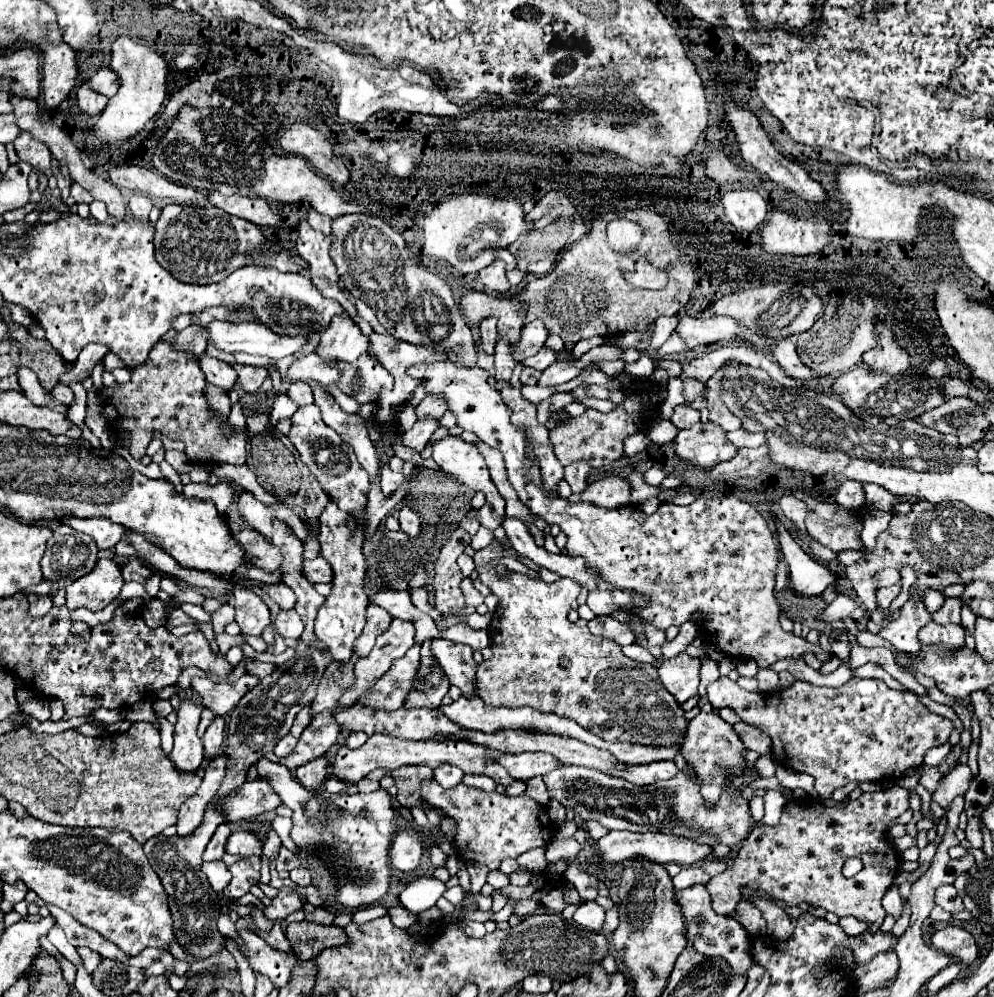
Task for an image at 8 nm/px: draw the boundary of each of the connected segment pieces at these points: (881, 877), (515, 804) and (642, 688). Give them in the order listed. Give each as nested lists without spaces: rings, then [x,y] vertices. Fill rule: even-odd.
[[[894,785],[884,791],[864,793],[856,801],[850,801],[848,805],[838,807],[838,809],[830,809],[818,801],[808,801],[808,799],[812,797],[804,797],[804,801],[788,801],[782,811],[780,823],[776,827],[754,827],[752,829],[748,839],[742,843],[734,859],[734,865],[706,883],[706,889],[712,897],[712,909],[720,915],[732,915],[734,905],[742,899],[740,889],[748,887],[750,891],[764,893],[770,899],[786,901],[788,905],[798,905],[806,901],[814,907],[822,907],[840,917],[854,915],[860,921],[870,921],[870,929],[878,929],[886,917],[886,911],[882,909],[880,901],[884,893],[890,889],[896,873],[900,871],[898,867],[902,863],[900,853],[886,839],[886,829],[896,817],[909,808],[909,791]],[[850,857],[858,857],[864,863],[864,867],[860,873],[846,879],[842,875],[842,867],[844,867],[844,861]]]
[[[434,779],[422,781],[420,795],[430,805],[444,809],[452,819],[458,821],[458,833],[454,837],[456,853],[464,861],[478,861],[488,869],[498,869],[502,859],[518,857],[532,847],[546,847],[554,831],[546,807],[526,795],[508,797],[496,791],[484,793],[474,787],[466,787],[464,783],[458,783],[452,789],[442,789]]]
[[[492,543],[486,549],[476,551],[474,555],[480,581],[488,585],[490,591],[498,597],[498,607],[488,627],[492,641],[490,643],[492,659],[482,663],[476,671],[480,699],[490,707],[534,707],[536,711],[542,713],[554,713],[558,717],[574,719],[578,725],[586,727],[604,741],[628,741],[654,747],[682,745],[688,721],[674,695],[670,695],[662,687],[656,667],[646,663],[636,663],[624,657],[616,641],[592,635],[588,627],[578,627],[576,623],[568,621],[568,611],[580,593],[578,583],[574,583],[572,579],[544,583],[520,573],[512,573],[512,577],[502,579],[502,575],[496,575],[494,565],[490,565],[496,559],[502,559],[502,549],[498,543]],[[506,597],[514,597],[510,599],[508,605],[510,607],[508,617],[506,617]]]

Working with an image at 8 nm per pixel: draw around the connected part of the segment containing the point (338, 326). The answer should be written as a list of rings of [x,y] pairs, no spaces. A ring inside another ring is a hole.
[[[338,315],[334,323],[328,323],[320,337],[320,347],[316,349],[326,361],[356,361],[366,349],[370,341],[360,331],[360,327],[348,317]]]

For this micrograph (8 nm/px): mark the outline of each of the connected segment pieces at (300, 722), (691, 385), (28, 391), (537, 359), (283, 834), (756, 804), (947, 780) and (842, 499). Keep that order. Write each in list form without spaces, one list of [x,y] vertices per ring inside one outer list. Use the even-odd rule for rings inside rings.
[[[306,705],[306,707],[296,715],[290,733],[292,733],[294,737],[300,737],[300,733],[304,731],[304,727],[306,727],[310,721],[312,721],[312,713],[310,713],[310,705]]]
[[[682,375],[682,379],[684,379],[684,395],[686,395],[686,403],[692,403],[696,397],[700,397],[700,395],[704,393],[704,385],[698,383],[696,379],[688,379],[688,377],[684,377],[684,375]]]
[[[22,367],[16,371],[18,375],[18,383],[24,391],[24,395],[34,403],[34,405],[48,405],[52,401],[52,393],[48,393],[40,383],[38,383],[38,377],[34,375],[34,371],[30,371],[28,367]]]
[[[542,347],[534,357],[528,357],[526,361],[524,361],[524,365],[528,365],[528,367],[534,367],[534,369],[540,369],[540,371],[544,371],[546,367],[550,367],[552,363],[556,363],[558,361],[558,353],[554,351],[554,349],[550,349],[550,347]]]
[[[276,815],[274,821],[272,821],[272,829],[278,833],[278,837],[282,839],[282,845],[284,845],[284,847],[288,847],[288,849],[292,849],[294,853],[298,853],[294,841],[290,839],[290,831],[292,831],[292,819],[290,819],[290,817],[280,817],[280,815]]]
[[[753,795],[749,801],[750,812],[755,822],[760,821],[764,816],[763,797]]]
[[[958,763],[958,765],[940,781],[938,789],[932,793],[932,801],[938,801],[938,805],[940,805],[944,811],[948,811],[952,799],[966,793],[968,783],[970,783],[970,769],[968,769],[968,765]]]
[[[840,481],[840,487],[834,495],[836,503],[840,503],[842,507],[850,507],[850,509],[862,509],[866,505],[866,499],[864,499],[864,489],[862,489],[862,483],[858,481]]]

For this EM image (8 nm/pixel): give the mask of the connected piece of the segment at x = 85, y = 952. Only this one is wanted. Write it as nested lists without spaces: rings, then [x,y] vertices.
[[[79,947],[77,951],[80,957],[82,957],[85,969],[89,973],[93,972],[102,960],[102,957],[97,952],[93,952],[90,948]]]

